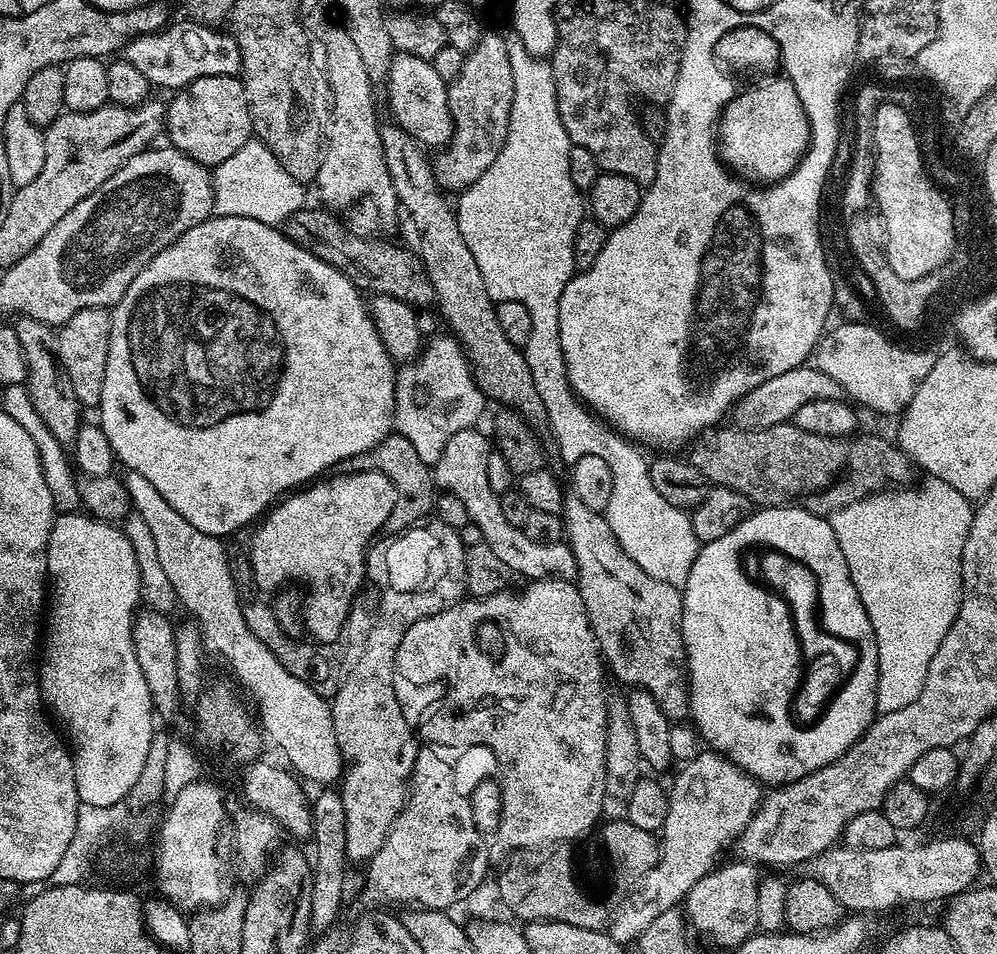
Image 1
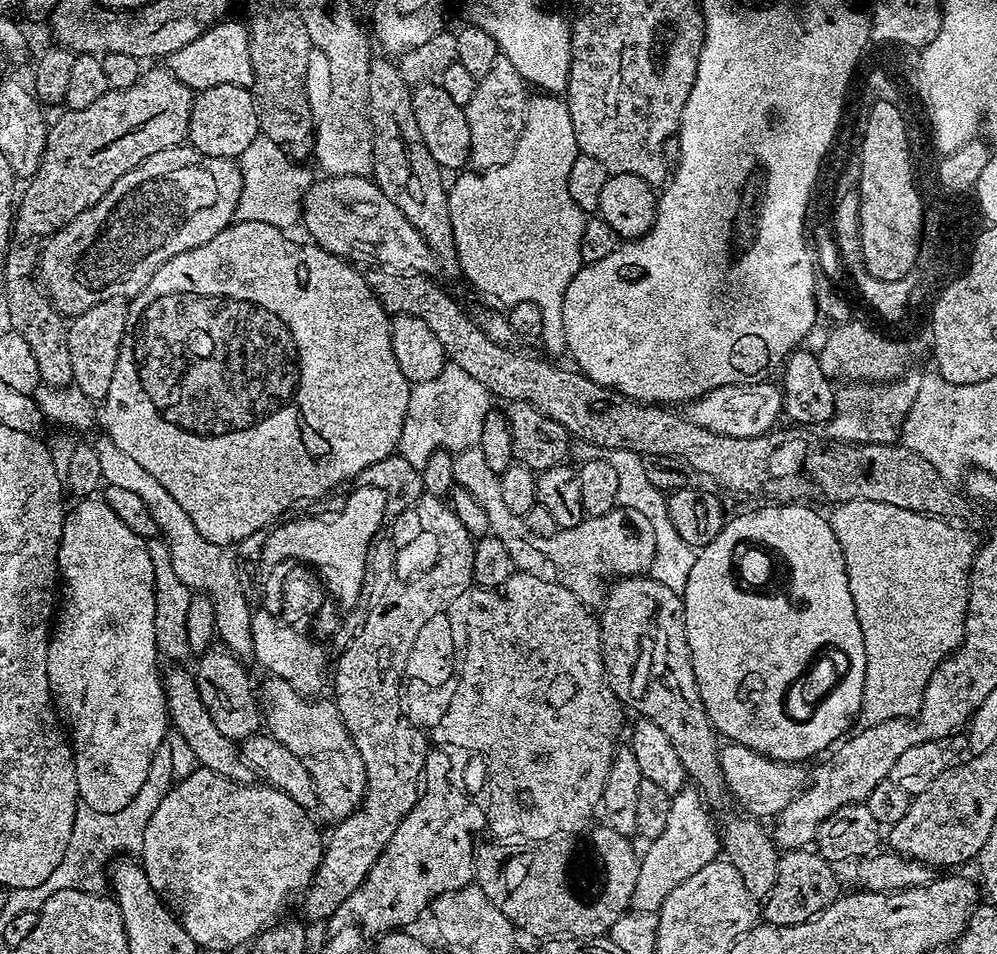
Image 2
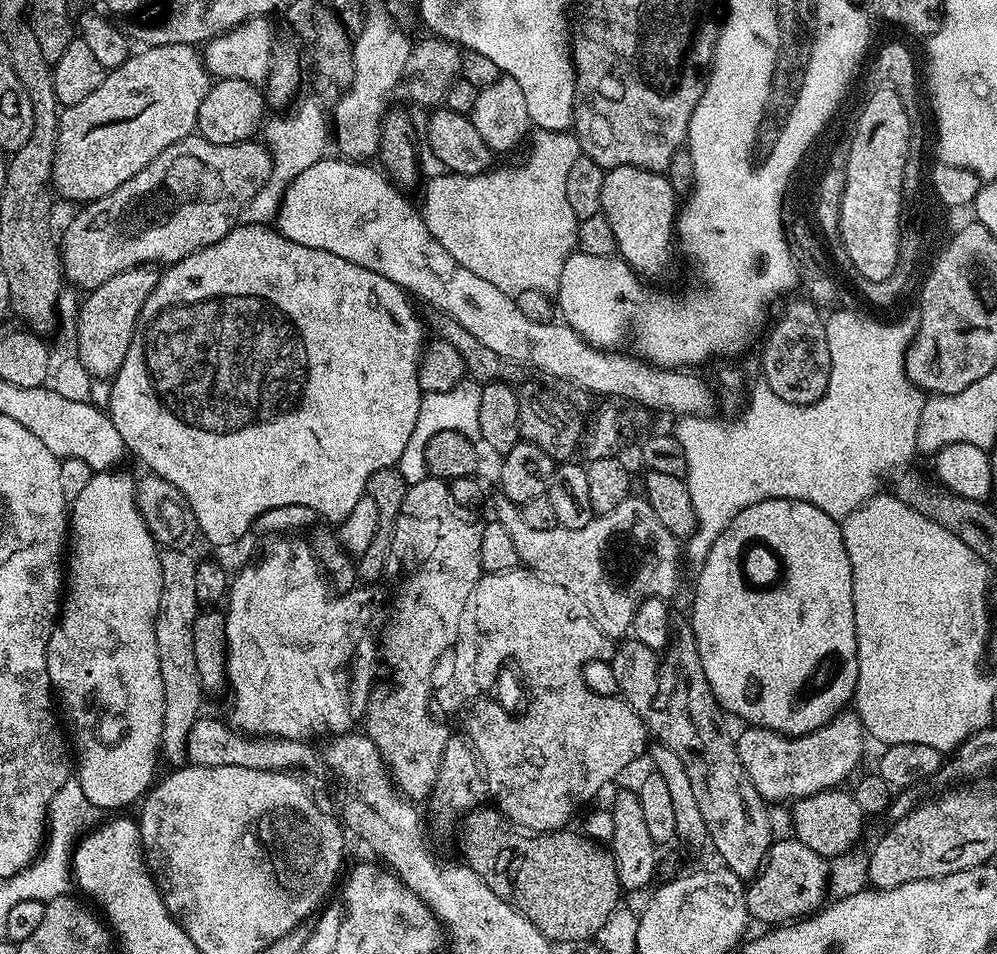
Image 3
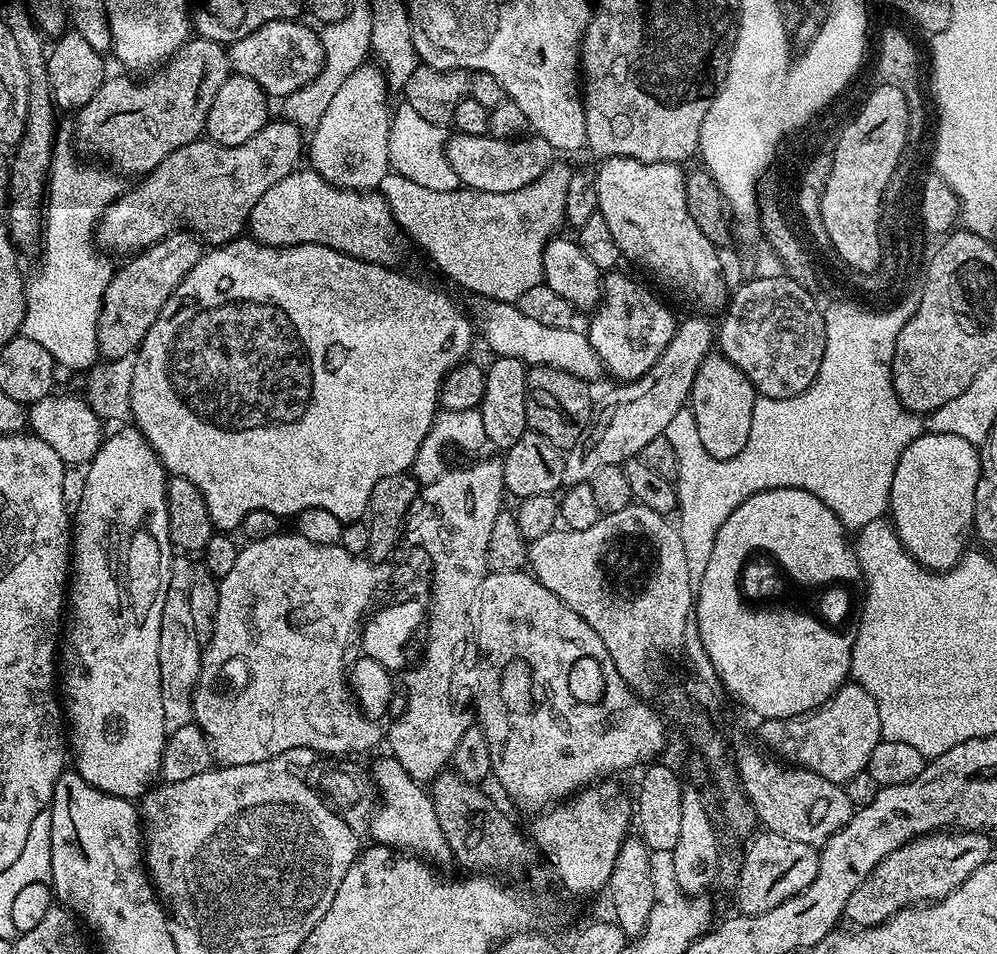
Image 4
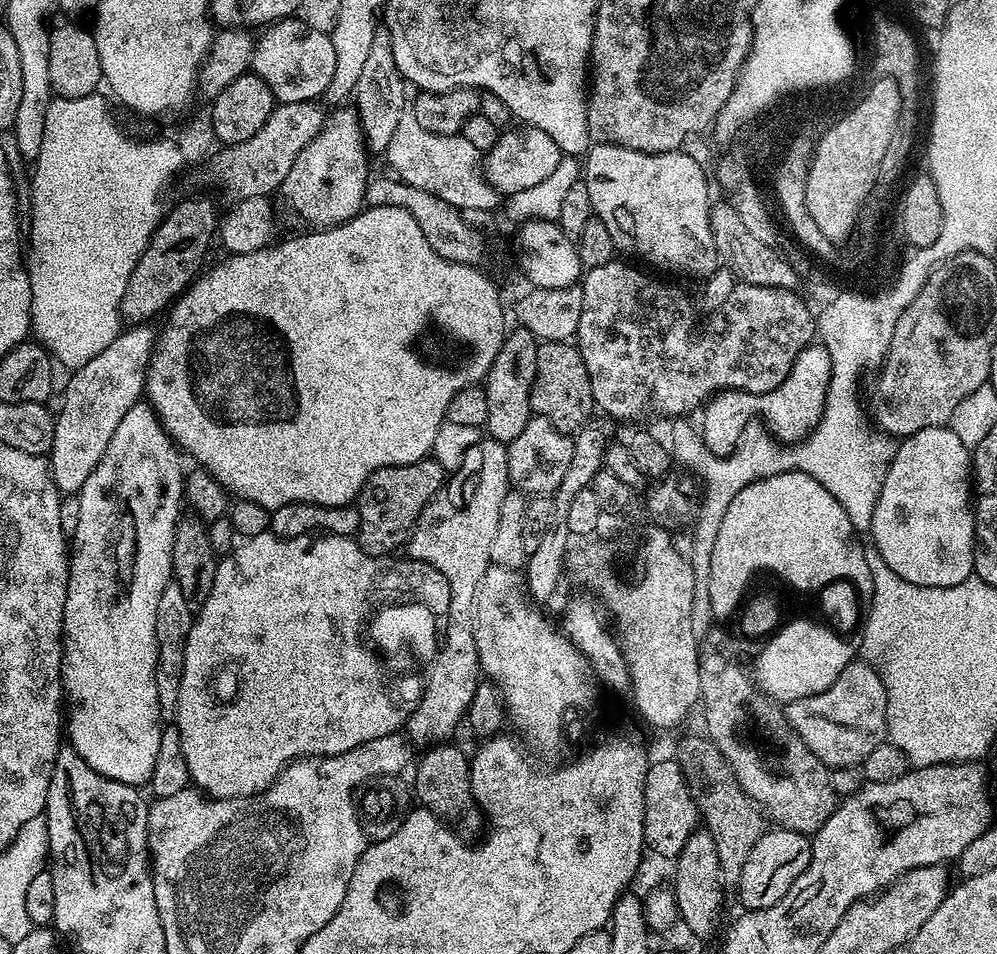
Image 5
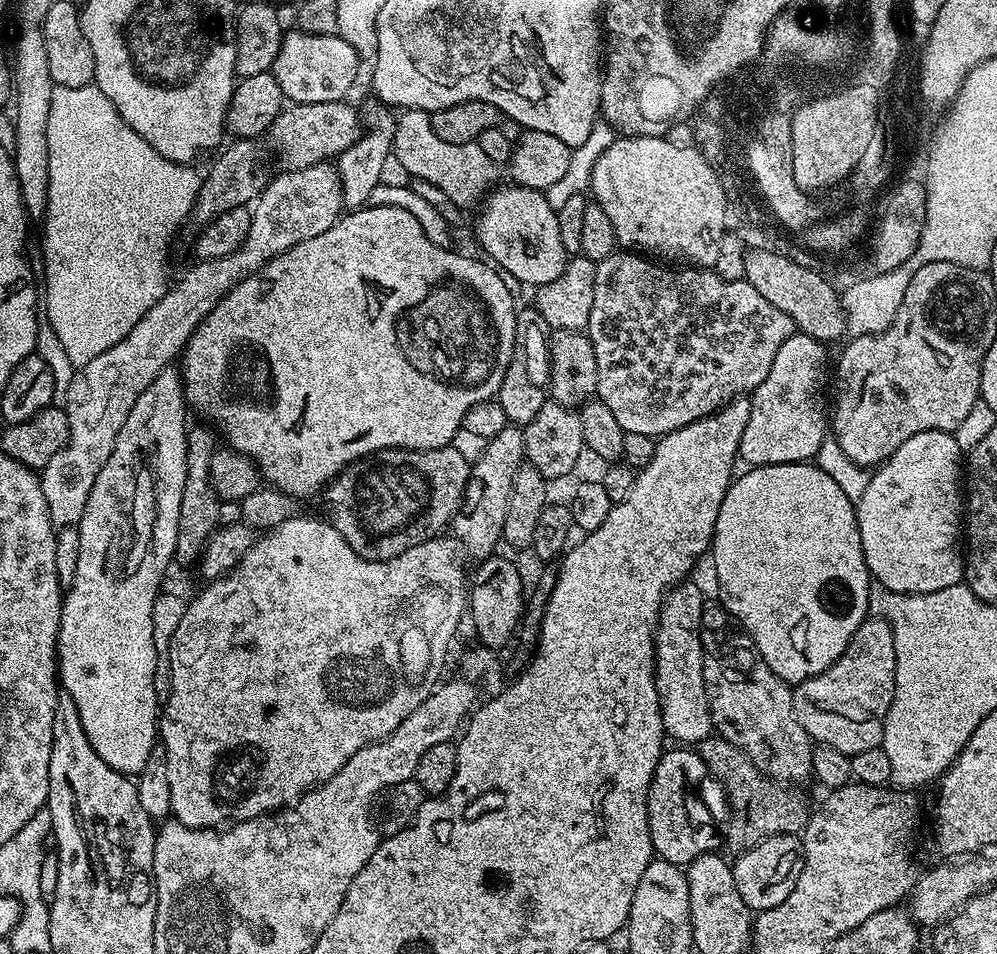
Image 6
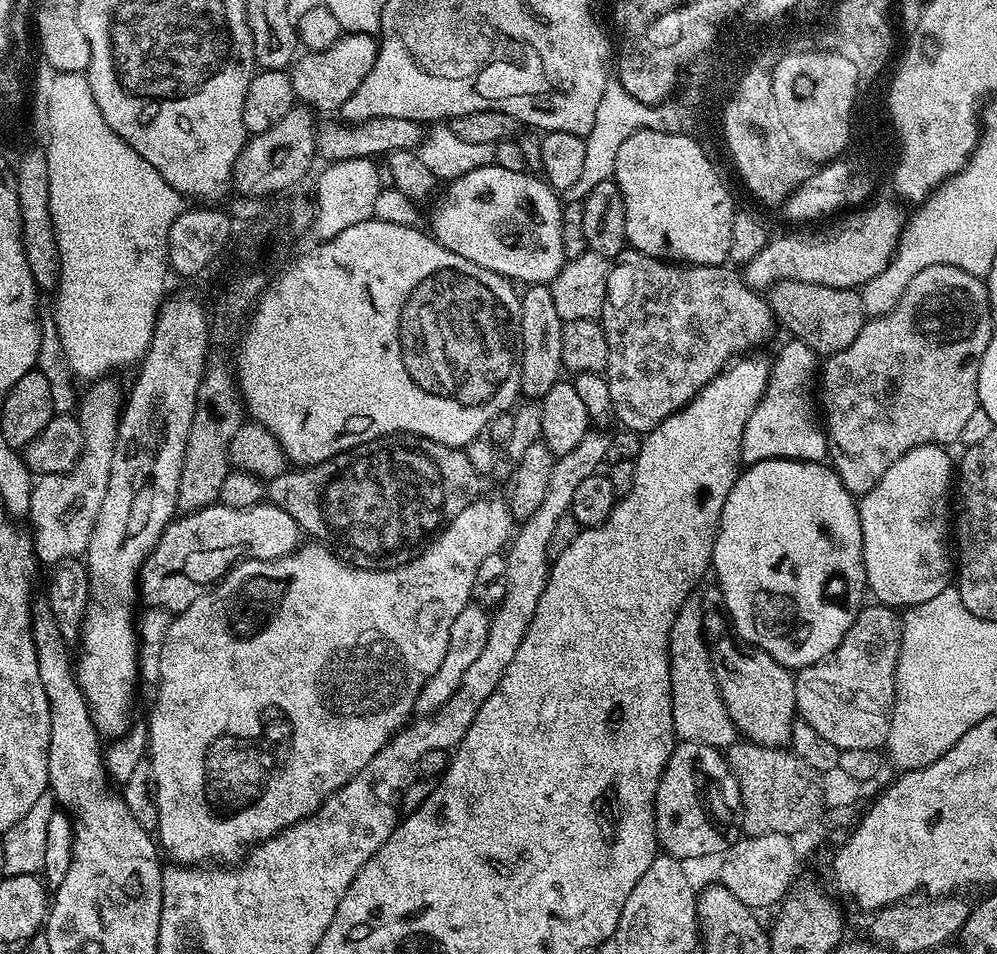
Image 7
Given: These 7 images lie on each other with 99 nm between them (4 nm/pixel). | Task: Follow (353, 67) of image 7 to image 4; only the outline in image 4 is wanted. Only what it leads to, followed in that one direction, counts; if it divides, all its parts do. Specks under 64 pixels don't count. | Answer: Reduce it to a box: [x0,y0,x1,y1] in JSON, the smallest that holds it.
[228,19,324,98]

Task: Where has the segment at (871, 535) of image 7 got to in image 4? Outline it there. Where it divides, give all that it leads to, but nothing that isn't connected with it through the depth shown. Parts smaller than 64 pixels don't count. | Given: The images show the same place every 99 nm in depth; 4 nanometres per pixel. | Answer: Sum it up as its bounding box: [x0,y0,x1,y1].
[888,431,980,572]

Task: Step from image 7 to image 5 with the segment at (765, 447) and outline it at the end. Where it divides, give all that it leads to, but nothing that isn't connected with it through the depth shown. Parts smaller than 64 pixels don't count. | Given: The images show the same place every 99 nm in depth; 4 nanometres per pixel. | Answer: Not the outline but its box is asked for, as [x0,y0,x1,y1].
[755,342,831,444]

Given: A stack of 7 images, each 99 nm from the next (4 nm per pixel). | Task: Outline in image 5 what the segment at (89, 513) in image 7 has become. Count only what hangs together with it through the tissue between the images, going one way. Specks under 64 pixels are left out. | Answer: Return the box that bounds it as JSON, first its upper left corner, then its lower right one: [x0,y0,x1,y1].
[50,107,370,493]

